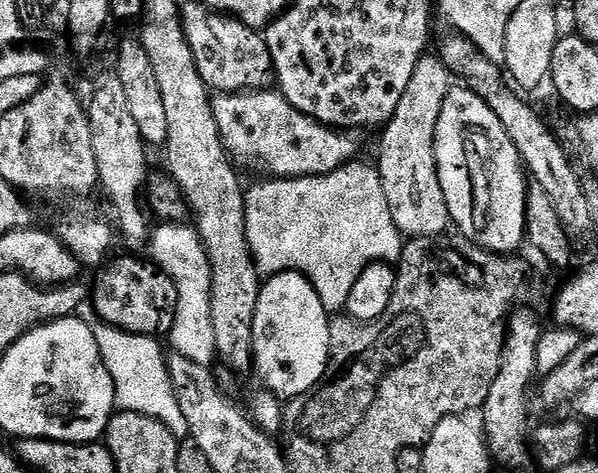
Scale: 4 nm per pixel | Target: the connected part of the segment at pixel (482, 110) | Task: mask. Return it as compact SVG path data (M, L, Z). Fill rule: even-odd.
M453 86L446 94L446 102L442 102L442 114L438 114L438 126L434 134L434 154L438 182L442 182L442 194L446 194L446 206L454 228L459 235L471 244L484 248L488 252L512 254L516 247L526 240L524 231L524 193L526 191L526 169L520 162L520 155L510 142L506 130L502 130L502 122L498 122L498 114L486 106L478 94L463 86Z

